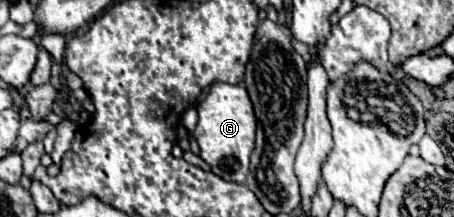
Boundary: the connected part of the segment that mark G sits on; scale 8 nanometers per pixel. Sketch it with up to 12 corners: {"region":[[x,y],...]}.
{"region":[[215,81],[193,135],[201,159],[245,183],[257,119],[245,87]]}

